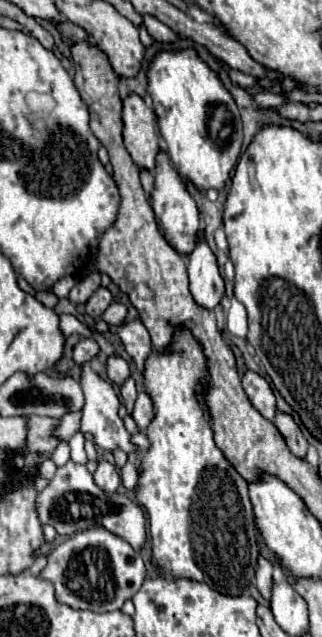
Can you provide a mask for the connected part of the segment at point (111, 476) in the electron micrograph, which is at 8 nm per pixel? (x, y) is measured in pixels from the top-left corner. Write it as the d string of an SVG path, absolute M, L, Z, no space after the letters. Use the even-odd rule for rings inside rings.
M98 462L98 470L94 474L94 482L108 492L116 492L116 488L120 486L120 476L118 470L110 464L110 462Z

